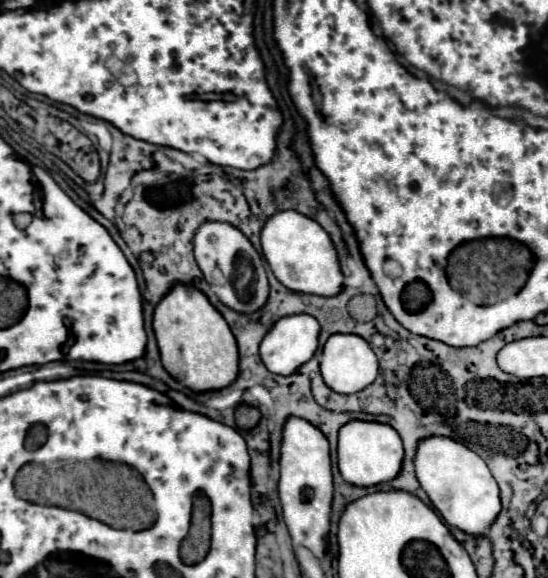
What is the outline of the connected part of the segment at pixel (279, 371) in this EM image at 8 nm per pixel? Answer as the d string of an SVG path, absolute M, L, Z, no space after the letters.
M294 315L294 317L282 317L282 321L274 323L274 329L266 333L260 345L260 357L268 371L276 375L292 375L296 369L300 369L306 361L312 359L312 355L318 349L318 333L320 325L312 315Z

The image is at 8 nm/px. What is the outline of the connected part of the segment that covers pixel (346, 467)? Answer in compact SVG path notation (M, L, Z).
M350 421L338 435L338 467L346 483L356 487L374 487L398 477L402 469L404 449L400 435L384 423L374 421Z

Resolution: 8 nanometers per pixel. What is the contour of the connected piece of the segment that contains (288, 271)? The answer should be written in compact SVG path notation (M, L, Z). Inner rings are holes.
M282 211L270 217L262 229L262 253L272 269L272 273L292 291L334 297L344 289L344 275L338 261L338 251L320 223L314 219L294 213Z

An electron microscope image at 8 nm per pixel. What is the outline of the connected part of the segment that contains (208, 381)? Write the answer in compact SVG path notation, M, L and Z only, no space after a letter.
M174 285L156 305L154 333L164 369L184 387L202 393L224 389L238 377L238 347L224 317L192 285Z

